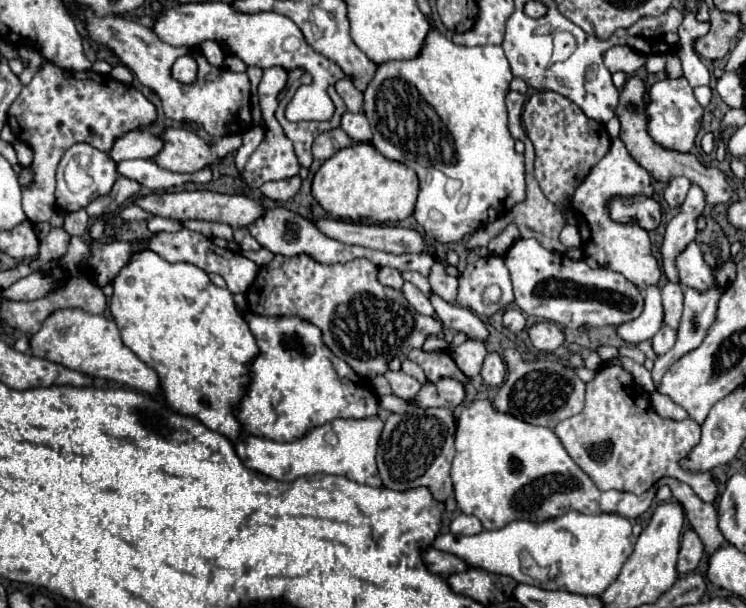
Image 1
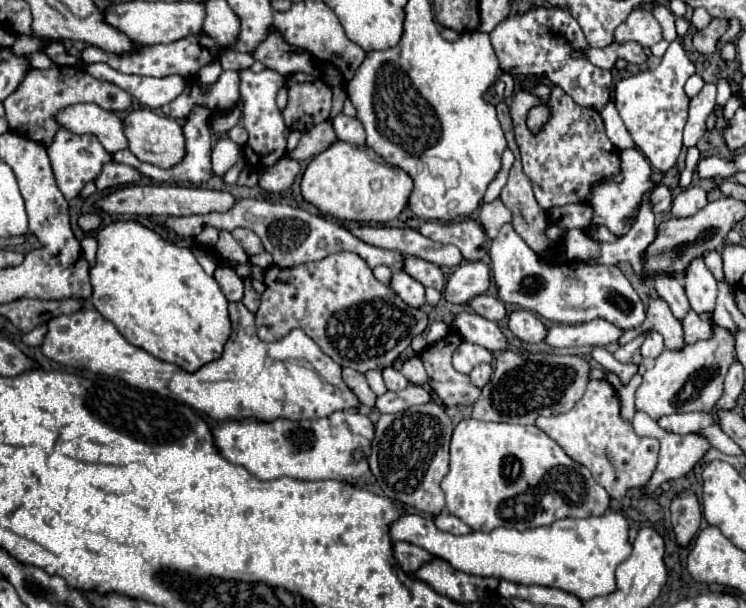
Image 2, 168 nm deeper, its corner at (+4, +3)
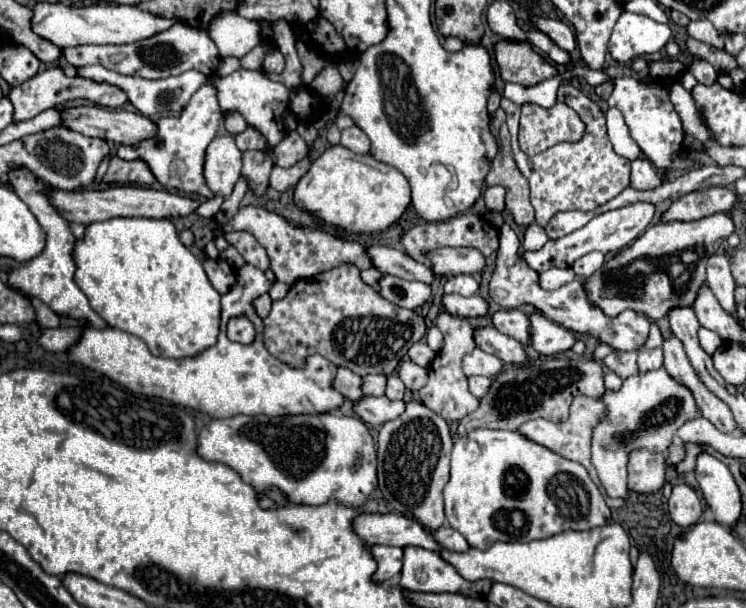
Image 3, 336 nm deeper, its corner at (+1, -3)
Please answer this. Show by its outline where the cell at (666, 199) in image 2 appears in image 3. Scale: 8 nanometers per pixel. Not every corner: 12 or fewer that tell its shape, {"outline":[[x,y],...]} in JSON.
{"outline":[[653,204],[595,216],[539,250],[531,270],[569,268],[593,250],[617,254],[651,224]]}

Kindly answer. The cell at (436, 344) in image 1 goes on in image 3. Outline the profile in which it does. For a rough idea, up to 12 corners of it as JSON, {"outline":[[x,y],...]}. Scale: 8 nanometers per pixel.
{"outline":[[429,326],[425,340],[433,352],[443,346],[443,334],[437,326]]}

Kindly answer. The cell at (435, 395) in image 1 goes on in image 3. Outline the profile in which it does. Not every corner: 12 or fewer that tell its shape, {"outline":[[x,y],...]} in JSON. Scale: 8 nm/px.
{"outline":[[363,396],[353,412],[371,426],[403,414],[403,400]]}

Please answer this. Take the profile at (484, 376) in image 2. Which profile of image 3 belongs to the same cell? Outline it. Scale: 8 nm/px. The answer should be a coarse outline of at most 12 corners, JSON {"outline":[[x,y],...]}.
{"outline":[[483,376],[469,378],[469,390],[477,398],[487,394],[491,380]]}

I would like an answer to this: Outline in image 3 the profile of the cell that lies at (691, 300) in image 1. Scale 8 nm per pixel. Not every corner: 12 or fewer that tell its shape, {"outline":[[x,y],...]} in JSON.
{"outline":[[701,328],[699,344],[707,354],[713,354],[723,340],[715,332]]}

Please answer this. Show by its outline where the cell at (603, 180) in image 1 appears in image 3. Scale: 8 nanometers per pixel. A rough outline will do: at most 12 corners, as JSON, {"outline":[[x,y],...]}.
{"outline":[[647,158],[631,162],[631,186],[639,190],[661,184]]}

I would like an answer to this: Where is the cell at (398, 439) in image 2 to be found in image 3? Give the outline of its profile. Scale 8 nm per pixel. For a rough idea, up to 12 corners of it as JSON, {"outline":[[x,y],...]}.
{"outline":[[421,402],[377,438],[383,498],[427,530],[445,524],[453,440]]}

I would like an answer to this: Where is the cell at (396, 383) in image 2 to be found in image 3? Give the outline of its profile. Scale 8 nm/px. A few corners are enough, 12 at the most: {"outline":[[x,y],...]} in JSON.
{"outline":[[395,374],[387,378],[385,396],[403,400],[405,386]]}

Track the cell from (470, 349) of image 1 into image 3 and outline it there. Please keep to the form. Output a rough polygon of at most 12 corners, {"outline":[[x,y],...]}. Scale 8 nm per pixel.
{"outline":[[475,348],[463,358],[465,376],[493,378],[503,370],[495,354]]}

